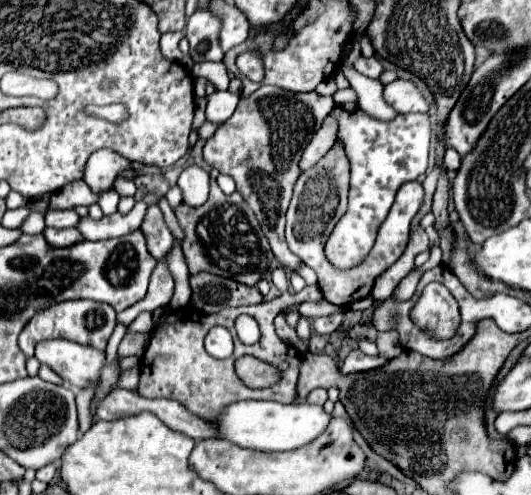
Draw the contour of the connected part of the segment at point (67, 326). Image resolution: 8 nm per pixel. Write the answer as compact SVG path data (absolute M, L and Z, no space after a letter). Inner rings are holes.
M68 300L68 302L58 302L54 306L48 306L34 314L34 318L24 326L18 338L18 346L26 356L34 356L34 344L50 338L64 338L78 342L82 346L92 346L96 350L104 350L106 342L116 326L116 312L110 310L108 304L92 302L92 300Z

